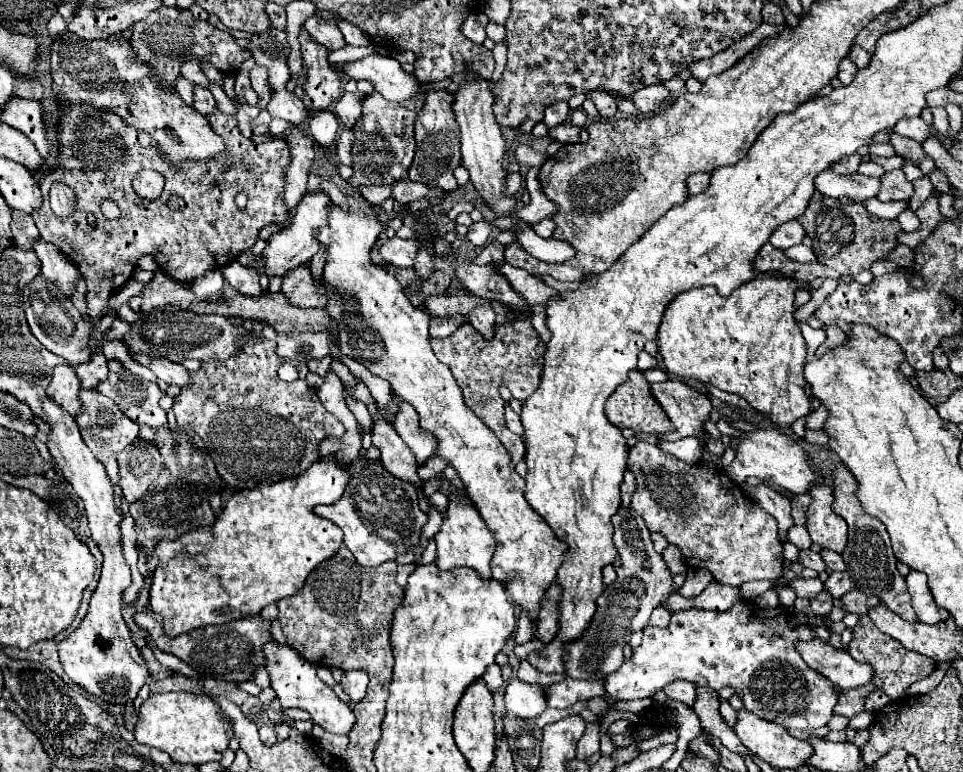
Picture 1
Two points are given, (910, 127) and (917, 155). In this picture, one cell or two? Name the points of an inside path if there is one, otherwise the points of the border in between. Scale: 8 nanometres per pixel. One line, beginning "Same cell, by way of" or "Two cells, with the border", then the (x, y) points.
Two cells, with the border (891, 132), (897, 133), (899, 136), (911, 138), (912, 140), (916, 140), (916, 142), (920, 142), (920, 144), (922, 144)

